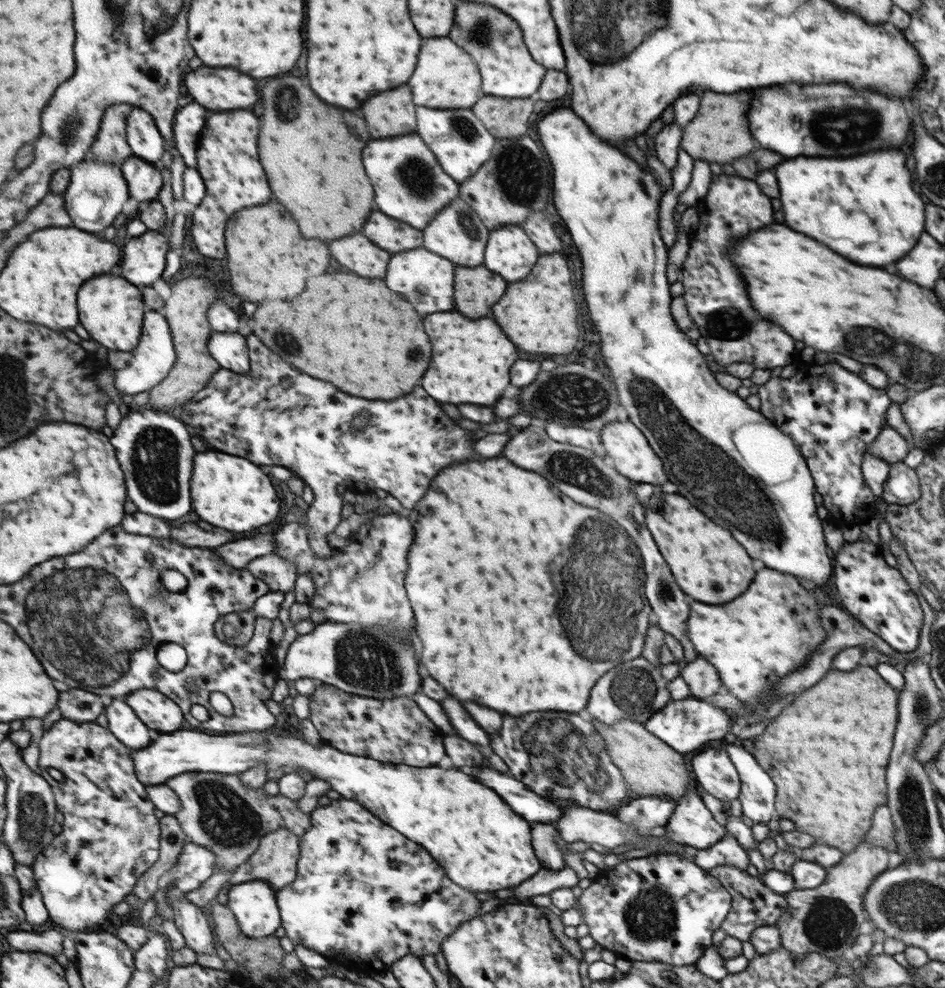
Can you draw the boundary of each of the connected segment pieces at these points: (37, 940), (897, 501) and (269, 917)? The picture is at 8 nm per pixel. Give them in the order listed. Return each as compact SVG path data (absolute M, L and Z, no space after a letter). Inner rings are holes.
M29 928L10 931L6 936L10 948L22 951L40 952L54 957L63 952L63 934L52 928L32 931Z
M903 461L890 463L888 478L882 486L882 500L886 504L903 506L920 498L916 478L918 470L907 467Z
M256 880L233 885L228 905L250 937L268 937L282 927L278 891L271 883Z

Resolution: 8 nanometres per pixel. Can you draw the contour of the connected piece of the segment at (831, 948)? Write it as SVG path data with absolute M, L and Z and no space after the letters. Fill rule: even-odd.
M862 841L850 853L843 854L837 864L825 868L826 875L819 886L783 894L786 905L775 927L780 934L780 944L793 960L803 960L807 952L823 954L833 960L848 954L859 935L859 924L865 920L863 896L874 878L887 869L890 855L885 847Z

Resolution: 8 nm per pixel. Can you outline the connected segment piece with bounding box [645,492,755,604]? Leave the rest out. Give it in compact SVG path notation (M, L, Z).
M653 494L645 506L645 526L649 528L677 586L699 602L723 604L725 600L733 600L747 588L755 574L751 558L731 538L731 534L713 524L705 514L677 494Z

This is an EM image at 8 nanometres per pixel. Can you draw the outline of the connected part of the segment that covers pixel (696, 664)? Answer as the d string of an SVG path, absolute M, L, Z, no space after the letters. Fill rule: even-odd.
M697 656L680 668L680 677L689 688L689 697L709 701L718 692L721 682L717 670L703 658Z

